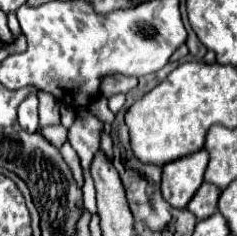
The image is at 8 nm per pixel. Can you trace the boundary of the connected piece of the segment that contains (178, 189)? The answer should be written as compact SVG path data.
M198 150L190 156L178 158L162 168L162 198L174 208L186 208L194 192L204 182L204 170L208 166L206 150Z

